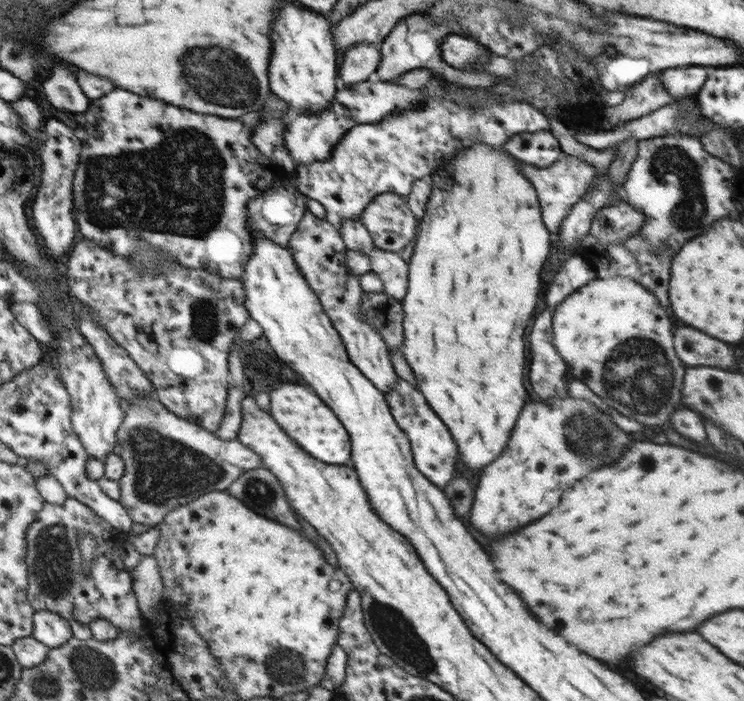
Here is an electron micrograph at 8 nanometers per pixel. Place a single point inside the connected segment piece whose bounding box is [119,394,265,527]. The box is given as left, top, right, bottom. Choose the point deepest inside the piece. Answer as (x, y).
(171, 461)

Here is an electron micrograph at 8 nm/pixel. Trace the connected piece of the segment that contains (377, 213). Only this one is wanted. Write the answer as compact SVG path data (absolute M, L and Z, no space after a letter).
M384 192L364 208L360 221L378 248L400 253L416 238L419 222L407 201L406 196Z

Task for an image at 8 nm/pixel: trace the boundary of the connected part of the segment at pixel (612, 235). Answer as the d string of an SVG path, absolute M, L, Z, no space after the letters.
M624 200L620 204L598 209L589 233L595 237L597 244L616 244L635 234L644 219L644 212Z

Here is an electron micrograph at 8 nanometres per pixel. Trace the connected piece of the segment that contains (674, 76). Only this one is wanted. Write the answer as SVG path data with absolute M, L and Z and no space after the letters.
M700 65L669 68L659 72L659 79L670 96L678 100L700 92L710 71L710 68Z

